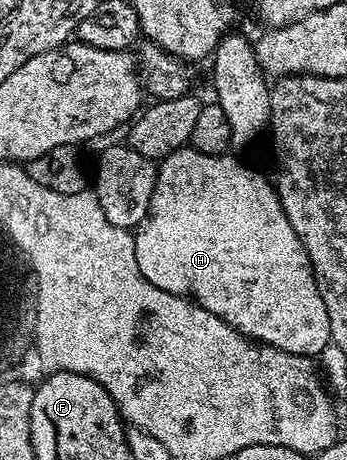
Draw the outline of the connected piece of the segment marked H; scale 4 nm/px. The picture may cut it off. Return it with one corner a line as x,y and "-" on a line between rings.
184,148
173,152
169,157
158,163
155,176
155,191
149,204
149,212
145,220
134,231
135,251
137,252
137,268
141,268
141,276
149,280
157,288
170,294
180,294
192,302
213,312
221,320
225,320
234,330
239,330
248,338
264,345
274,346
276,350
284,350
290,354
305,354
319,356
331,341
329,332
329,312
325,312
325,300
321,300
321,292
317,288
315,273
309,260
309,252
305,252
303,239
293,232
293,224
289,224
289,216
285,216
285,208
281,208
279,193
274,185
263,174
250,170
243,162
231,158
230,153
206,154
194,148

